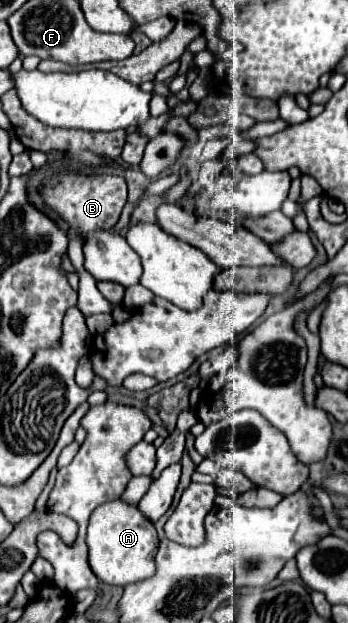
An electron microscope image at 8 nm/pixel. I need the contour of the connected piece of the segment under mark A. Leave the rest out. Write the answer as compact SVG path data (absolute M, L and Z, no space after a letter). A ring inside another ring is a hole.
M120 499L100 505L88 525L88 565L104 585L126 587L136 581L146 581L156 573L154 555L158 549L158 535L154 525L138 511Z

